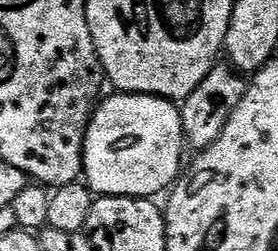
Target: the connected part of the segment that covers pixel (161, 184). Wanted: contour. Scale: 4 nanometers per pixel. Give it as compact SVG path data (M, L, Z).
M112 93L106 99L93 111L84 131L83 178L87 186L97 196L129 195L135 199L167 192L182 174L179 158L186 148L179 106L157 95Z

